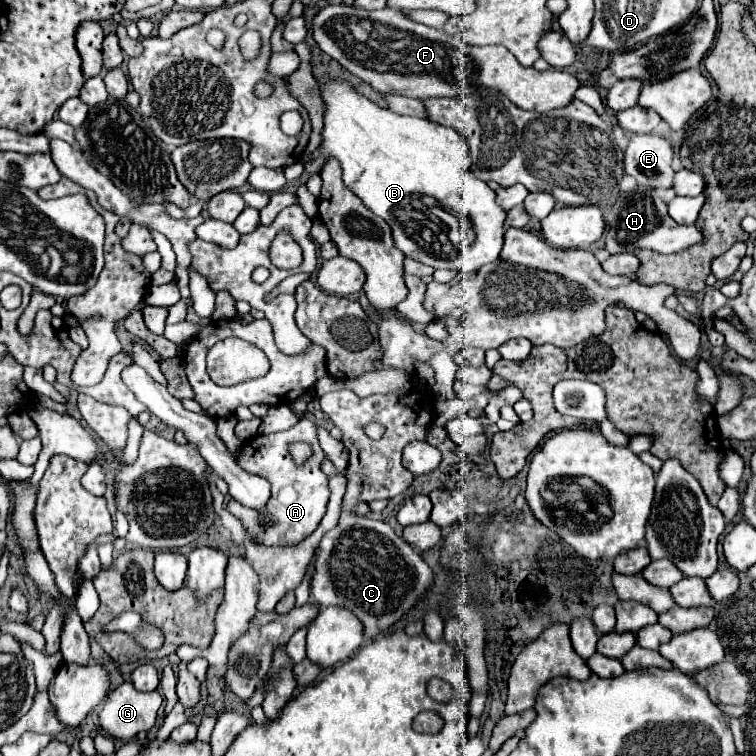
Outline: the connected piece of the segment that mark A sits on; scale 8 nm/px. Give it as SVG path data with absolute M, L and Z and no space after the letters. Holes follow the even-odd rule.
M300 419L288 431L270 433L270 435L254 435L252 439L244 441L240 453L236 455L236 463L244 471L268 479L272 485L272 495L262 511L242 507L234 499L228 501L226 509L242 521L242 525L252 541L256 541L260 545L268 545L268 547L298 545L312 531L316 531L316 527L320 525L320 521L326 513L330 491L328 491L328 477L320 469L322 459L324 459L324 451L318 445L316 423L312 419ZM296 441L304 441L312 447L312 455L306 459L304 465L296 465L288 451L288 447Z

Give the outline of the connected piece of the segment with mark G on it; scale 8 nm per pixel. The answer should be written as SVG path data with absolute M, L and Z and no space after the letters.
M124 681L108 693L98 721L108 737L130 741L140 731L150 731L154 727L160 705L162 697L158 691L142 693L132 681Z

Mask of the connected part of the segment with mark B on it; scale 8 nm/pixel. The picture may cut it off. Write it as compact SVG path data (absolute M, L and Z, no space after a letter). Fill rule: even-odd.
M326 77L326 81L318 85L318 93L324 103L324 127L320 133L322 143L314 151L314 157L332 157L340 163L344 183L364 201L368 209L386 219L392 227L396 247L406 257L434 269L454 269L458 273L478 271L482 265L498 259L504 243L506 211L496 205L496 193L472 175L472 161L458 131L428 119L412 119L392 113L358 93L356 87L344 79ZM432 197L446 209L432 209Z

